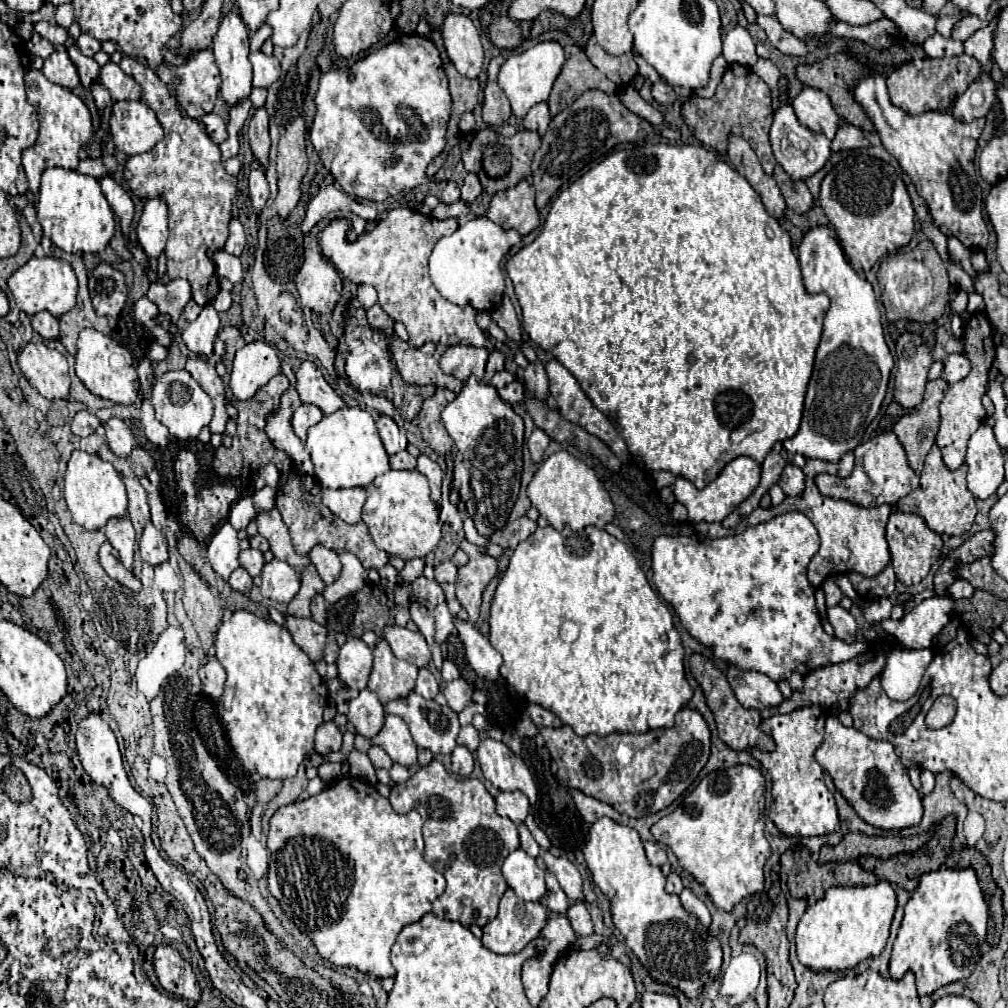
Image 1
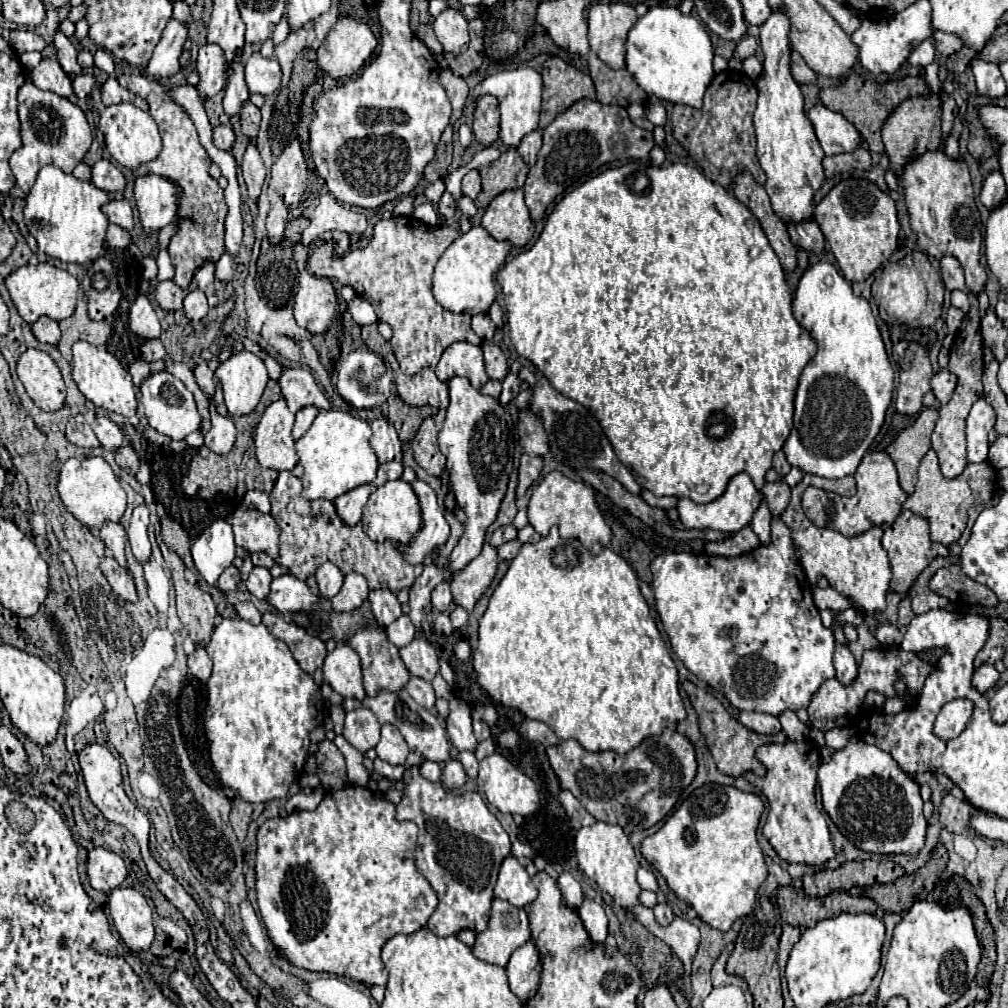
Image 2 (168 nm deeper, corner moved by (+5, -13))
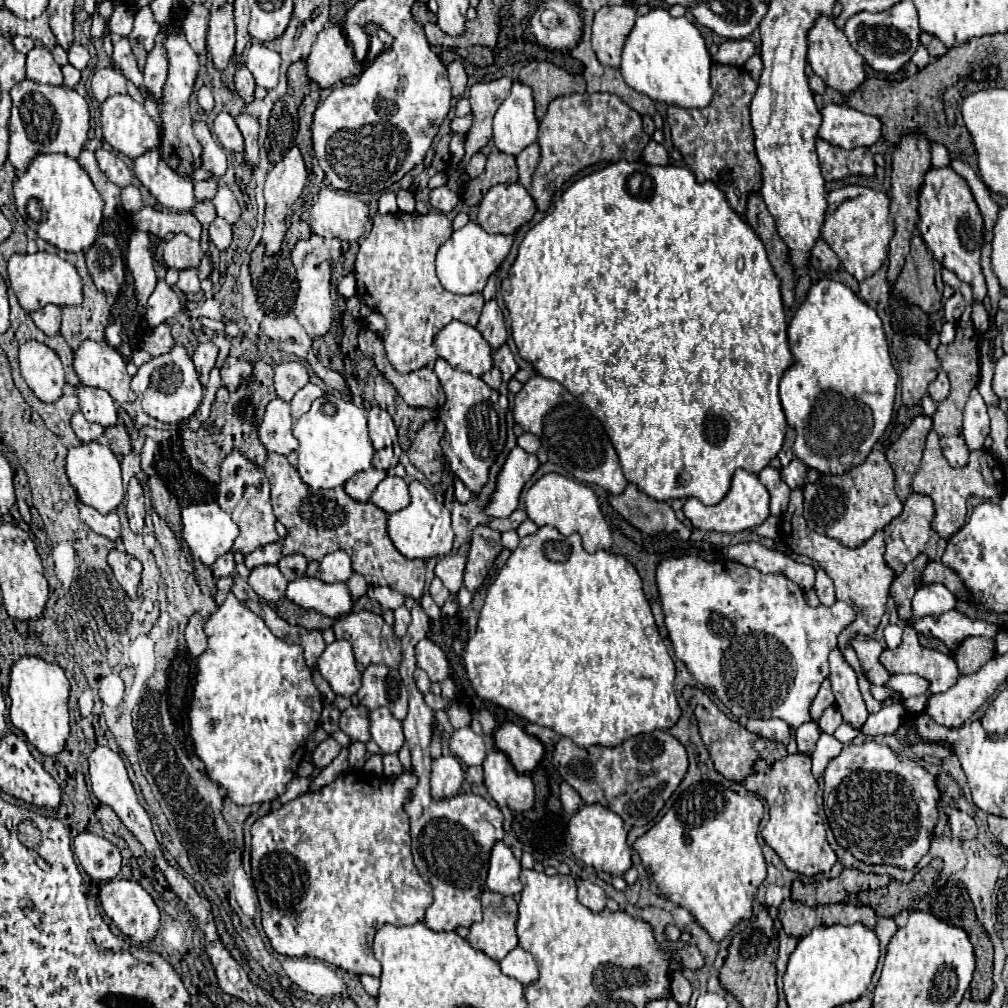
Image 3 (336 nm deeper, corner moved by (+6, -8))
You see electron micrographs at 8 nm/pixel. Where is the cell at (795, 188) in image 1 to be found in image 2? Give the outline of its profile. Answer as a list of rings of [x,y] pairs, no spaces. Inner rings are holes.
[[[812,220],[786,222],[786,228],[794,246],[802,246],[804,250],[816,252],[816,254],[824,252],[824,234],[820,232],[820,226],[814,224]]]

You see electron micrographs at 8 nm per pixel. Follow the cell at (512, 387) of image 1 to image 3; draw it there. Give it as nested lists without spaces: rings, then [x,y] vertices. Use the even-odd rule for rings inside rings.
[[[507,343],[501,345],[499,349],[495,349],[495,353],[493,353],[493,365],[501,371],[505,383],[517,373],[517,363],[515,363],[513,353],[511,353],[511,349],[507,347]]]

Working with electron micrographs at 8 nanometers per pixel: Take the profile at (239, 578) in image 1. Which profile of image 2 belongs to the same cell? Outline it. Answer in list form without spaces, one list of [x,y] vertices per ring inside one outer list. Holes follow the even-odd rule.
[[[230,566],[222,572],[222,576],[218,578],[218,588],[224,592],[224,594],[230,594],[230,592],[236,592],[240,590],[242,586],[242,576],[240,576],[240,570]]]

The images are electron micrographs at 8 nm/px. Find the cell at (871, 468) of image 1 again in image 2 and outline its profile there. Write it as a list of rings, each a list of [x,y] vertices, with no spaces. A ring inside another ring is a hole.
[[[868,452],[858,470],[854,472],[858,492],[852,498],[836,496],[836,494],[826,494],[820,488],[808,486],[804,496],[802,496],[802,508],[804,514],[816,524],[816,526],[830,526],[846,536],[854,536],[860,532],[866,532],[872,526],[882,526],[882,524],[892,524],[894,518],[902,512],[902,504],[906,502],[908,494],[900,488],[898,484],[898,472],[894,462],[886,452]]]

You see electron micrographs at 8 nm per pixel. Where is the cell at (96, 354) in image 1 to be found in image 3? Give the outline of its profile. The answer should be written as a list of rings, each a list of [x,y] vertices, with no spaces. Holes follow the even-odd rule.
[[[83,341],[75,351],[73,367],[83,385],[105,389],[117,405],[135,401],[135,393],[129,387],[131,377],[125,371],[125,359],[111,345]]]

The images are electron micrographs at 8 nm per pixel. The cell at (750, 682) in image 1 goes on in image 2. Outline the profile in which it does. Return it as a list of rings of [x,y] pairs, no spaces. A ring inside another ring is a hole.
[[[742,710],[738,714],[738,720],[746,728],[750,728],[750,730],[754,730],[758,734],[776,734],[778,730],[782,730],[782,726],[778,722],[778,716],[764,714],[764,712],[746,712],[746,710]]]

